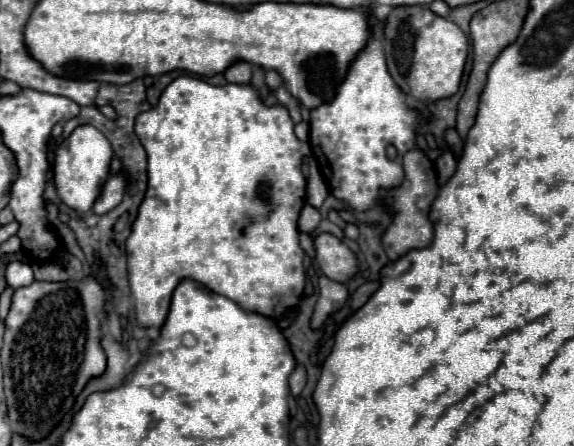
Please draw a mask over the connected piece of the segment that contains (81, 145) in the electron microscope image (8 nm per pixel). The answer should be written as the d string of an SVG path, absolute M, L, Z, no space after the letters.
M77 127L59 147L55 153L55 189L59 199L75 209L77 213L85 213L93 207L97 195L101 193L103 183L109 177L109 165L113 159L113 149L109 147L109 141L105 139L105 135L101 135L101 131L97 131L95 127Z

